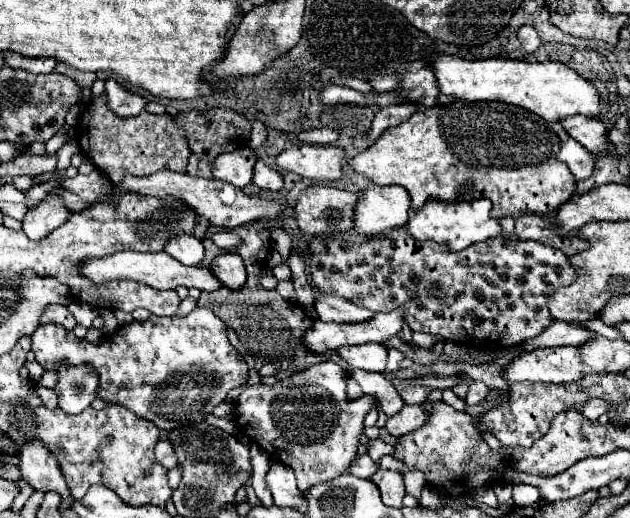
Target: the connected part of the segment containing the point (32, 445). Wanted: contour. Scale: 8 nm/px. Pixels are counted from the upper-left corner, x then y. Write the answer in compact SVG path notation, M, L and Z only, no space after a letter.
M32 440L20 448L20 474L34 490L58 492L62 500L72 498L54 456L40 440Z

